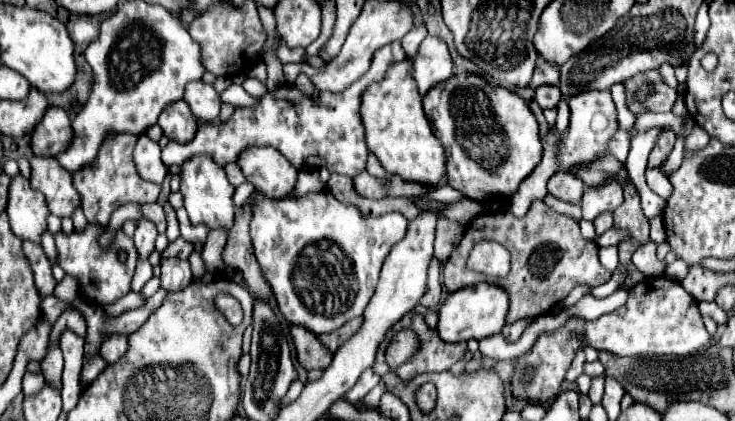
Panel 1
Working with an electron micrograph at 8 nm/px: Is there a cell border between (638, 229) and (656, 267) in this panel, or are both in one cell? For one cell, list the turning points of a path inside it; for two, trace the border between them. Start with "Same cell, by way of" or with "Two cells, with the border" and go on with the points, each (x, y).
Two cells, with the border (646, 279), (645, 275), (632, 263), (632, 255), (639, 247), (650, 241)

